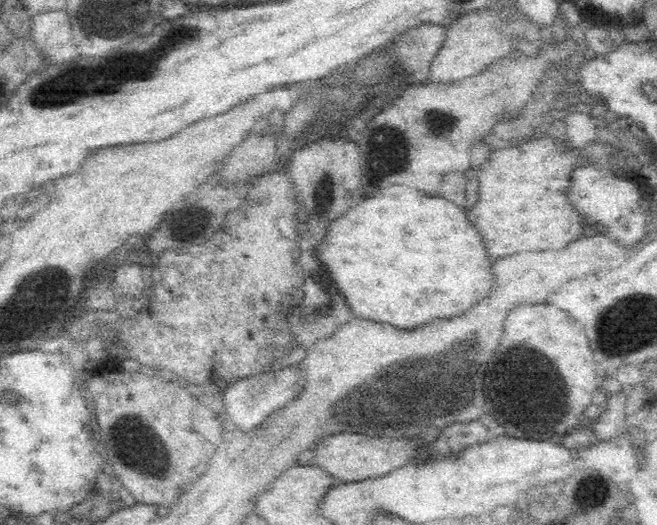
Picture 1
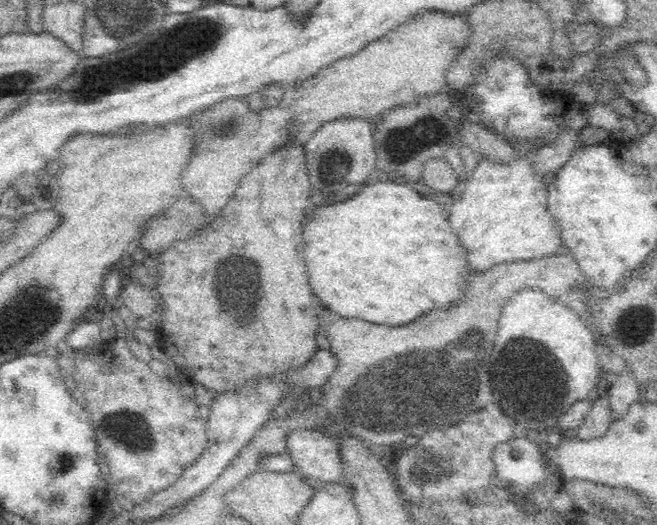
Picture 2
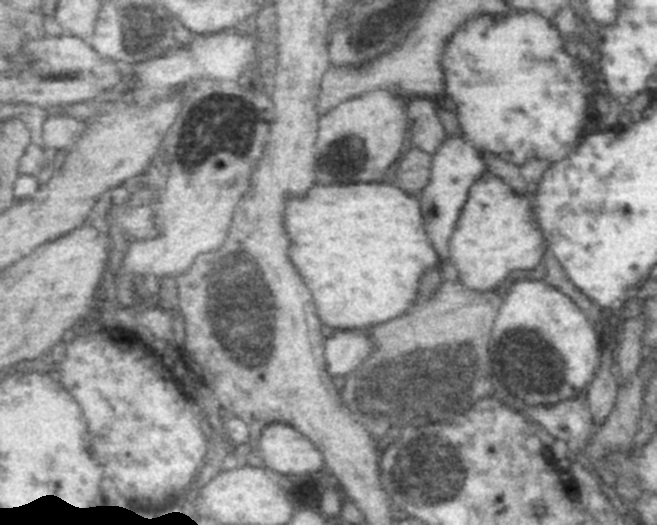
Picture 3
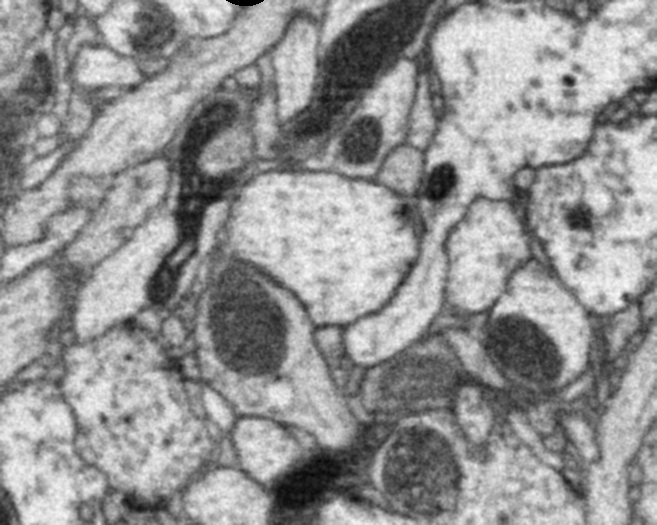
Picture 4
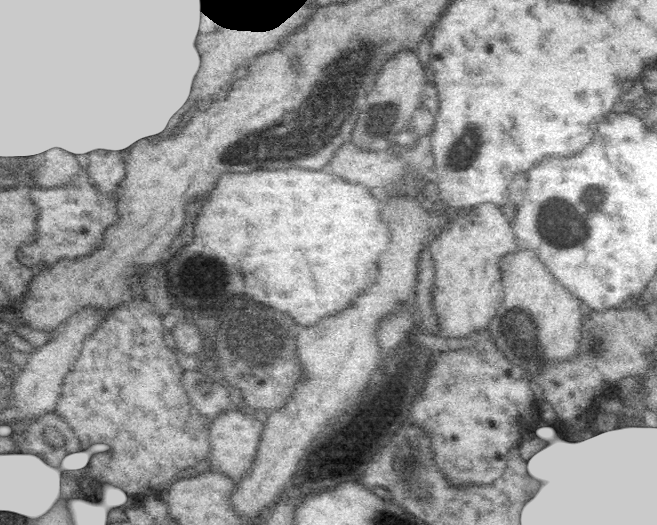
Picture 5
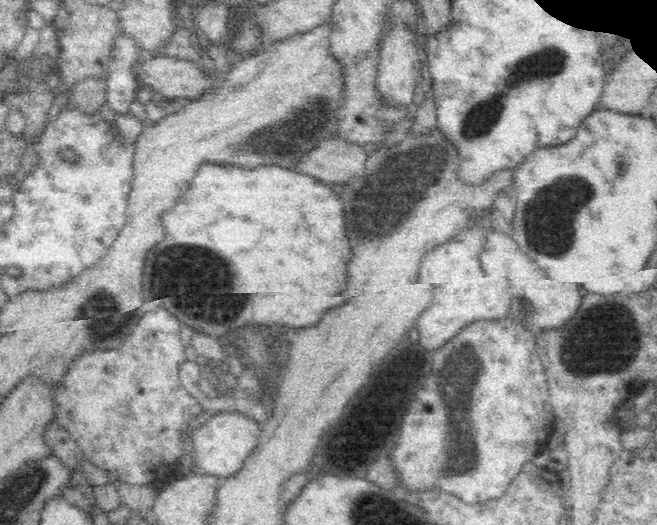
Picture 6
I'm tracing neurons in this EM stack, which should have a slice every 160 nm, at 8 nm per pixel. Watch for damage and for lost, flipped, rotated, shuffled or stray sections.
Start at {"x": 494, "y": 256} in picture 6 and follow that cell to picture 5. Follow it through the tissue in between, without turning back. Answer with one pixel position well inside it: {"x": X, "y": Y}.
{"x": 539, "y": 323}

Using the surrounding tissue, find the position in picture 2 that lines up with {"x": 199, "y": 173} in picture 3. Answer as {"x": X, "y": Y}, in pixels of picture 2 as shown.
{"x": 199, "y": 173}

